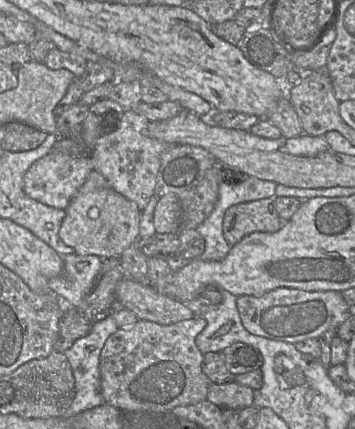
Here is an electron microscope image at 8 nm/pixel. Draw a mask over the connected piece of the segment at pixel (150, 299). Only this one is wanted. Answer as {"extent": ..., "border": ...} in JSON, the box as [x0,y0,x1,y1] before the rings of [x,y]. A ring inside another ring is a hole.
{"extent":[115,278,197,325],"border":[[[123,278],[116,286],[115,296],[117,305],[132,311],[139,320],[171,325],[197,317],[185,303],[158,292],[144,282]]]}

